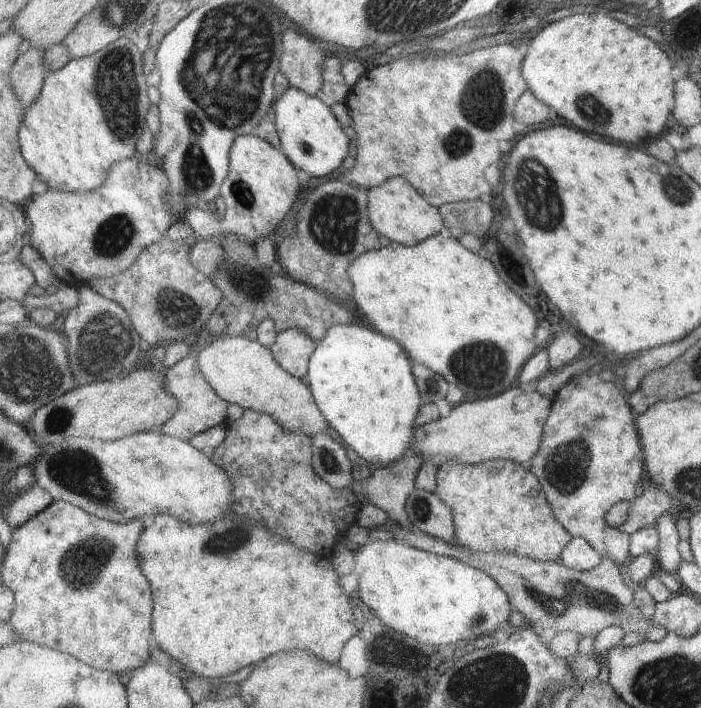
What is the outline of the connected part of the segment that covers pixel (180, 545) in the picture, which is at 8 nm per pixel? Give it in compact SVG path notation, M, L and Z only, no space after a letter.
M161 515L155 518L155 524L149 526L145 530L145 534L141 536L141 542L137 546L137 554L141 558L141 570L152 586L154 600L153 638L158 647L172 655L182 668L191 671L193 675L199 675L207 679L223 678L223 676L239 672L241 668L257 664L257 662L265 660L273 654L284 653L293 649L312 651L327 662L337 663L341 658L341 650L343 650L345 642L360 631L359 626L357 626L359 622L356 618L355 604L350 599L351 595L347 596L341 590L341 586L339 586L340 577L331 570L330 558L302 551L291 541L273 534L266 527L265 522L261 524L257 520L253 521L251 518L247 518L243 522L239 522L239 526L233 524L233 532L231 532L231 520L229 518L221 517L221 520L217 520L217 522L191 526L191 524L185 524L185 522L177 520L173 515Z

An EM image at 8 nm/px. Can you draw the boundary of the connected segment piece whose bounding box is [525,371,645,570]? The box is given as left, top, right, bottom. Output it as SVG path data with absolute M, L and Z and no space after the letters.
M587 371L571 377L556 393L551 410L543 424L538 452L525 462L531 474L541 478L540 486L545 486L545 500L551 507L555 519L571 538L581 537L592 546L602 558L616 564L618 570L629 561L629 534L610 527L604 516L607 510L621 501L635 497L635 486L644 482L643 453L634 427L635 414L625 401L625 394L613 383L602 381L597 375L587 376Z

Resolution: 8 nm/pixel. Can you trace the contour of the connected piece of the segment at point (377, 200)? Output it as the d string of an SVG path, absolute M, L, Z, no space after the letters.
M393 176L381 186L367 191L368 209L373 226L379 234L386 236L392 242L415 246L432 236L439 235L443 226L446 226L439 210L431 206L406 178Z

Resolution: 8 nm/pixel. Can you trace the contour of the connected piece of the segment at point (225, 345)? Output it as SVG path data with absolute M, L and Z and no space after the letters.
M220 336L212 343L206 344L196 359L209 384L228 403L271 415L288 431L304 431L310 437L328 432L328 419L317 406L307 381L288 374L277 362L272 350L258 340L247 336Z

